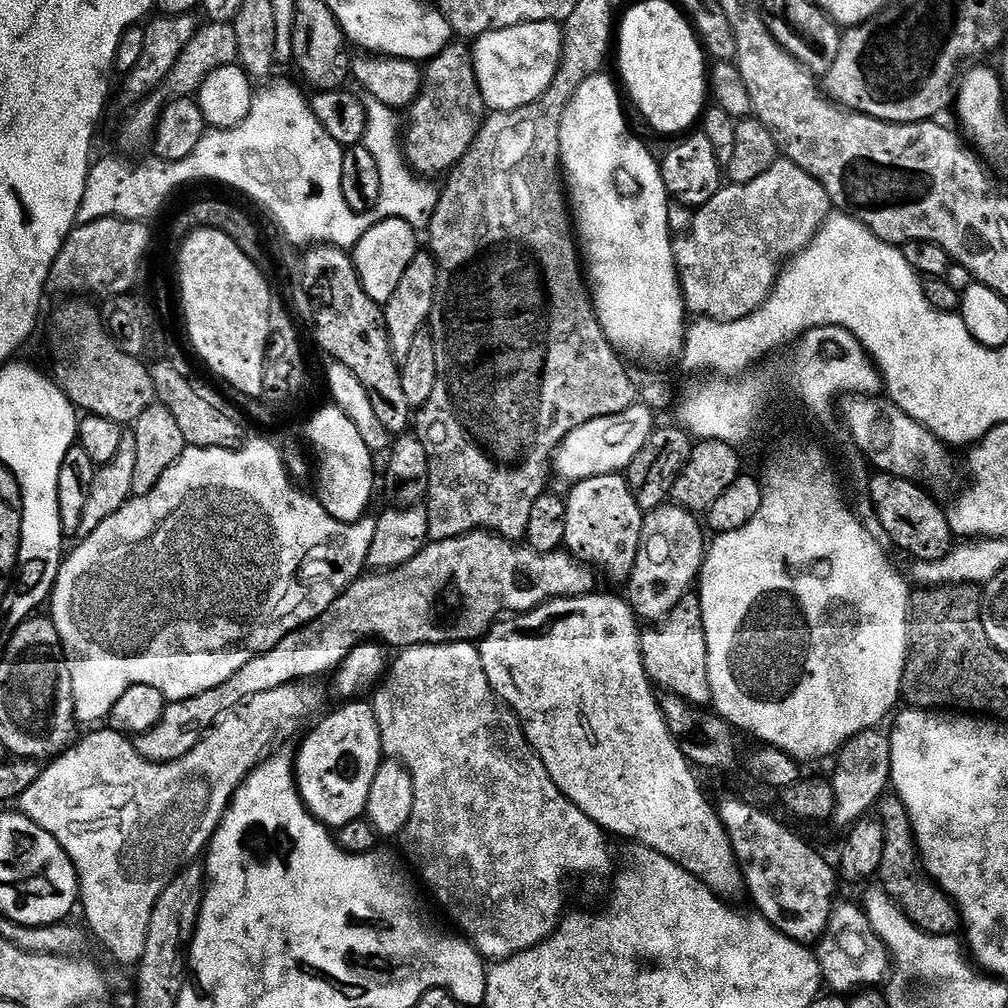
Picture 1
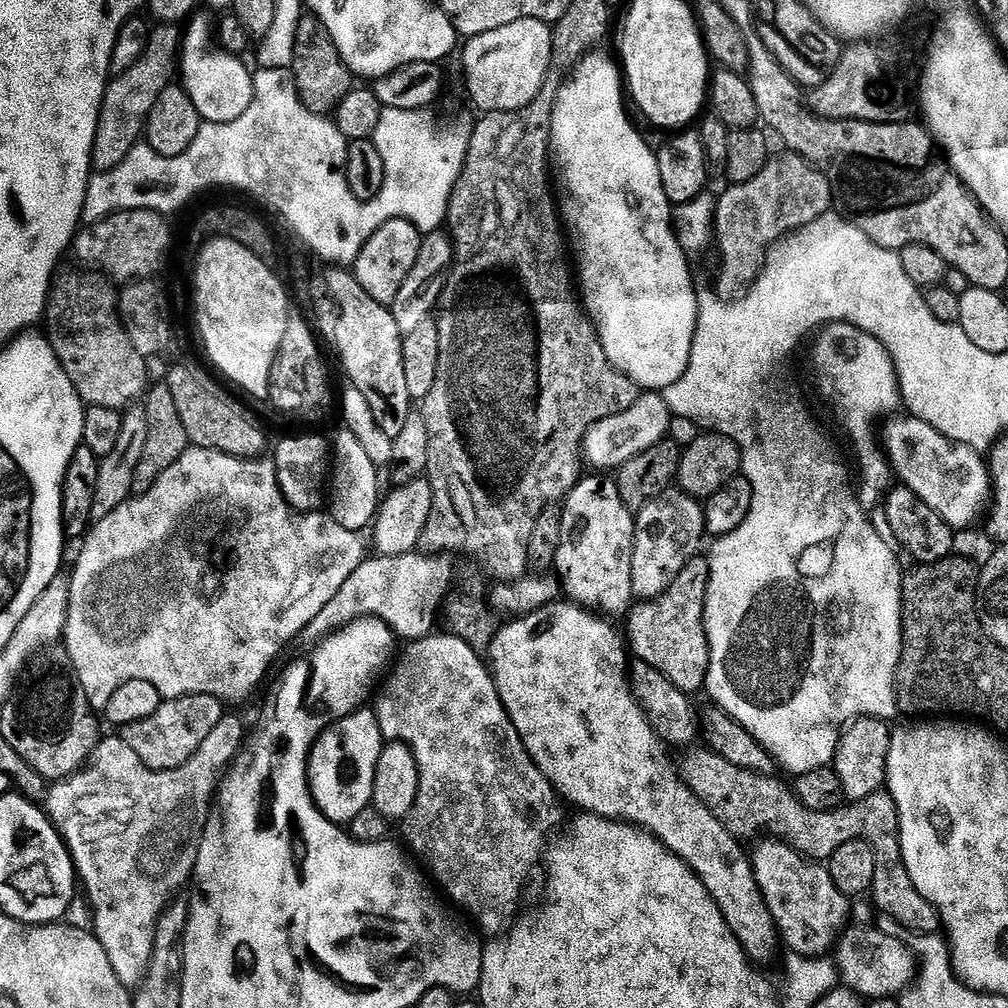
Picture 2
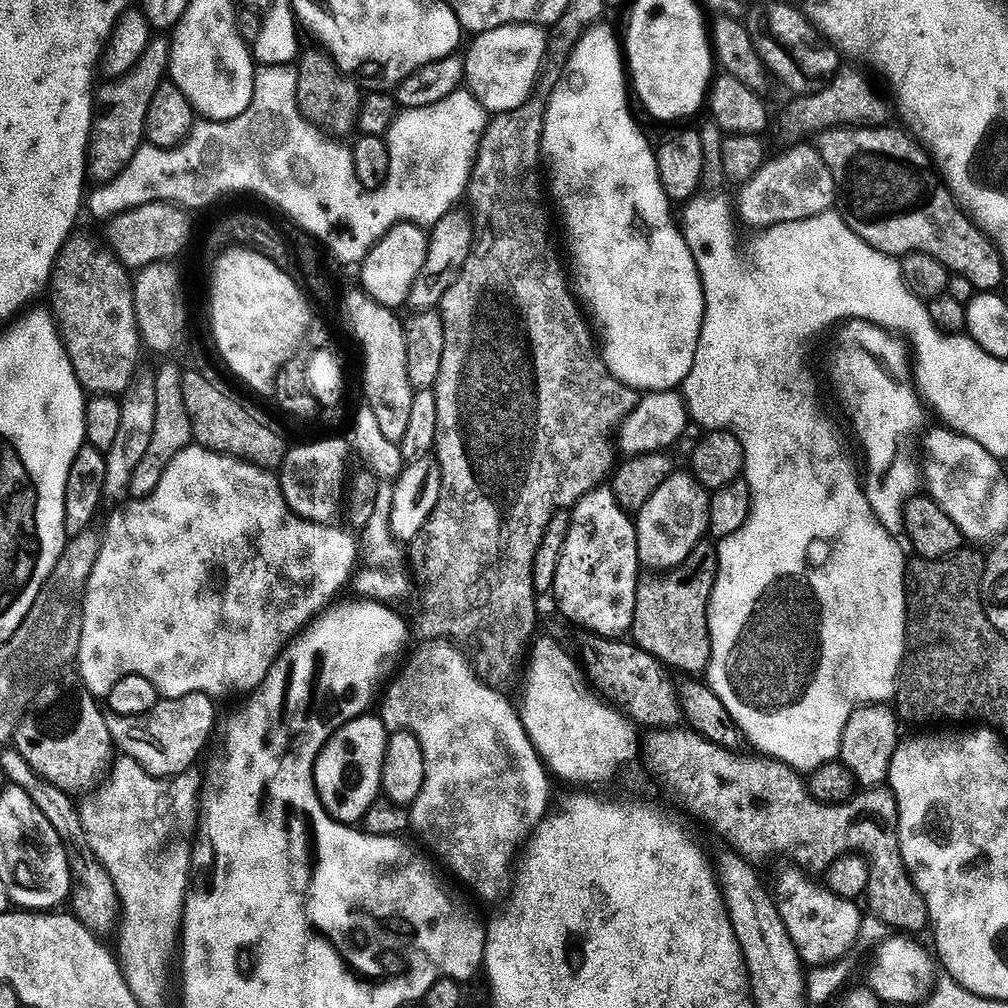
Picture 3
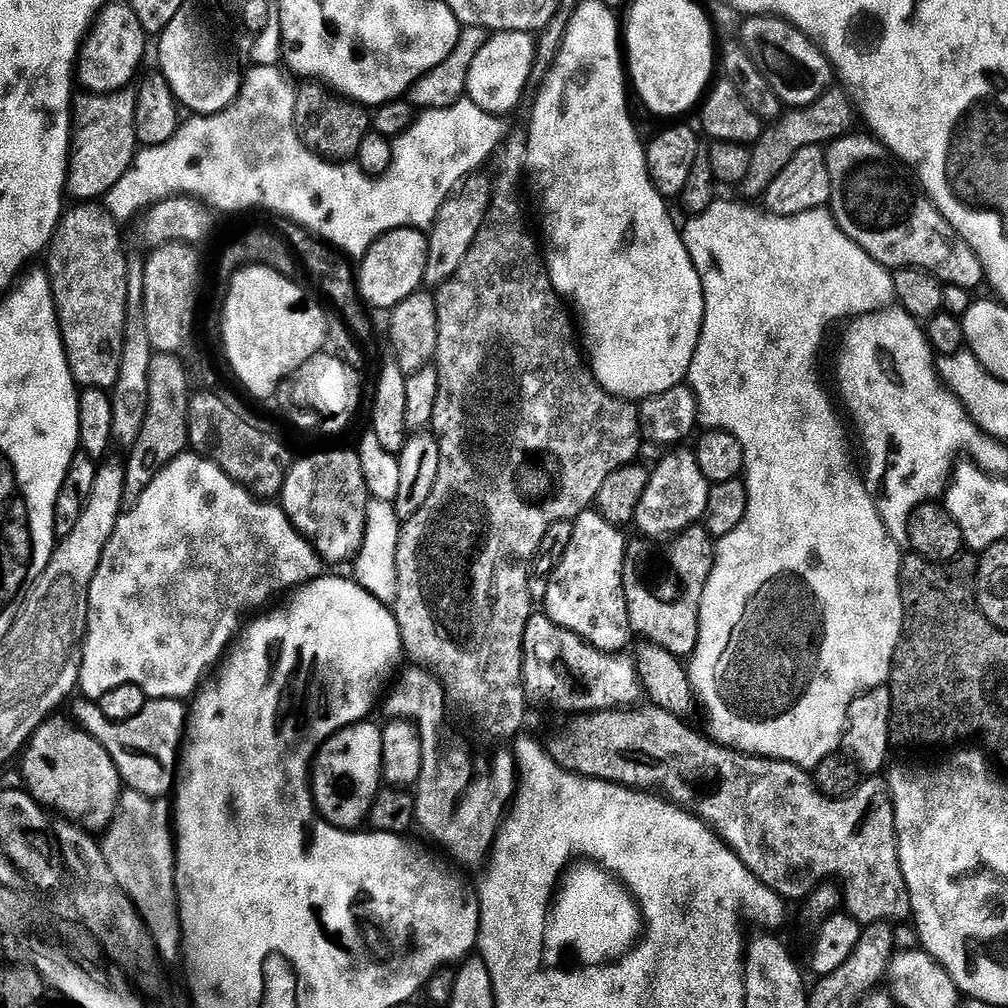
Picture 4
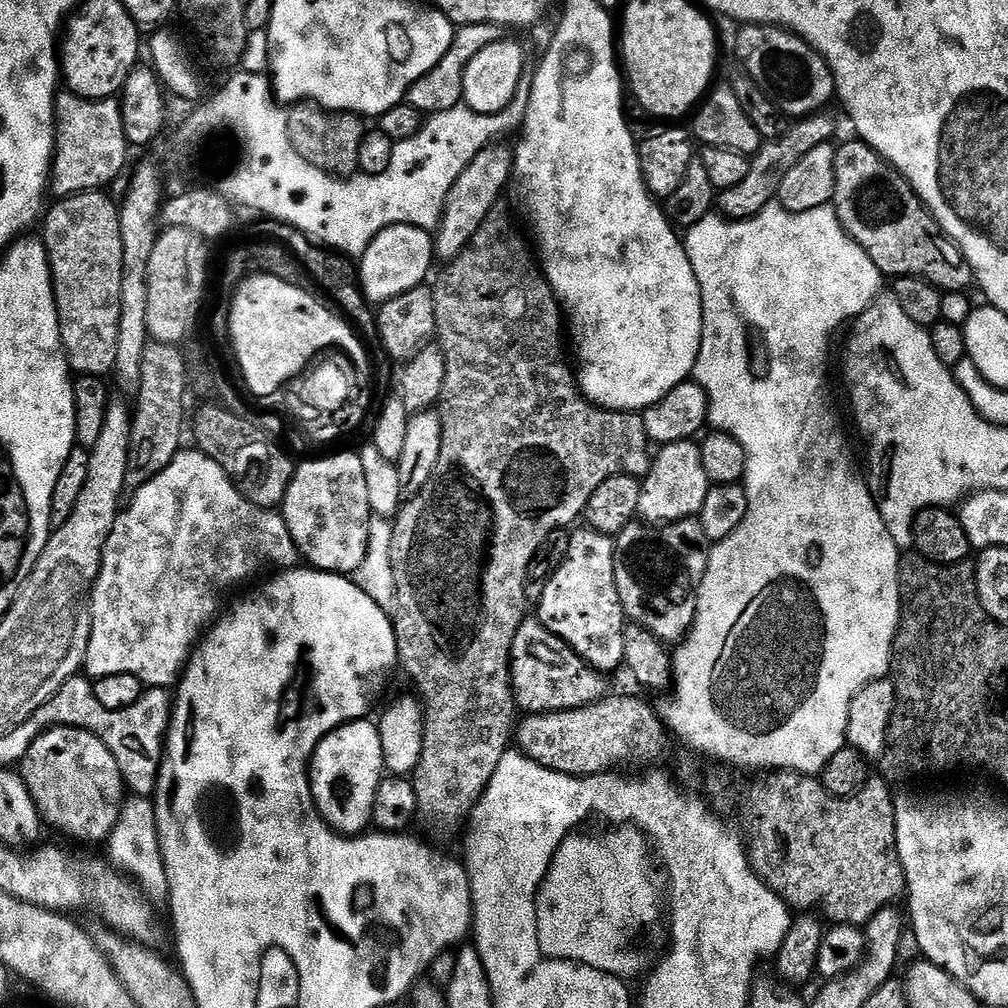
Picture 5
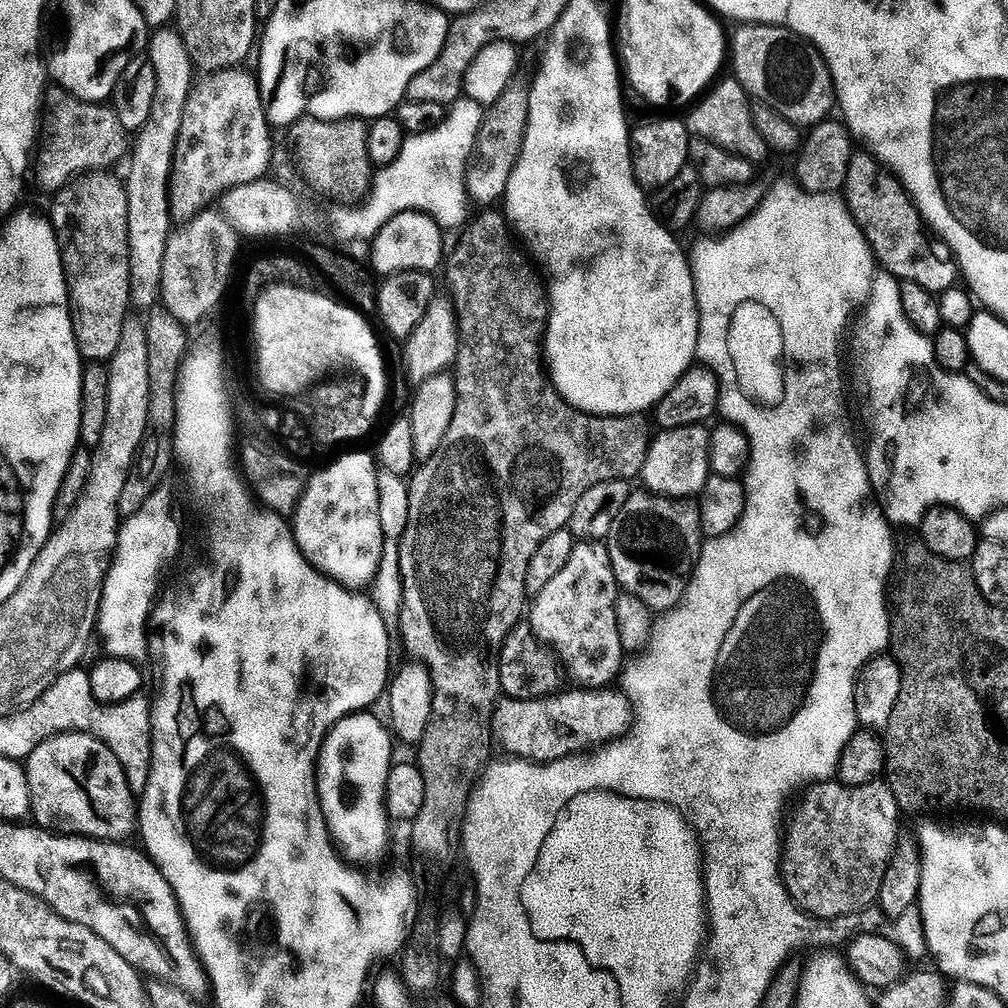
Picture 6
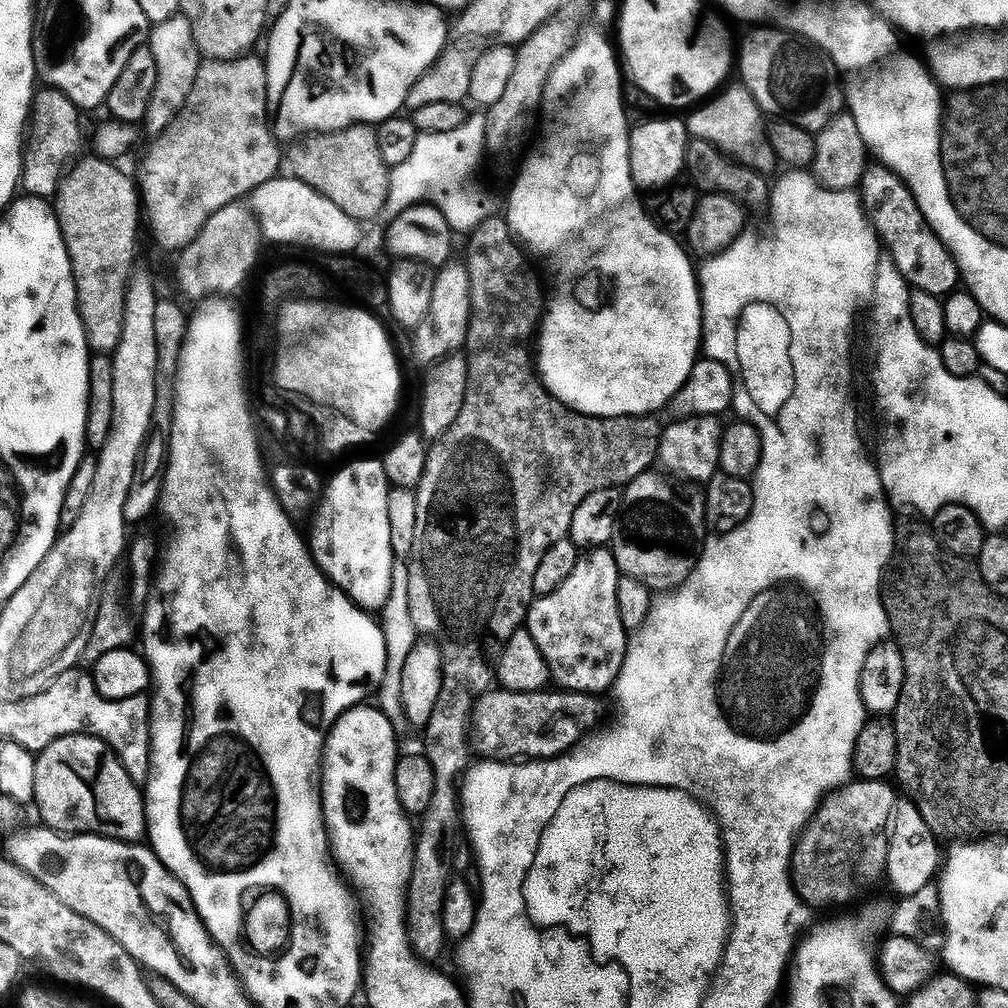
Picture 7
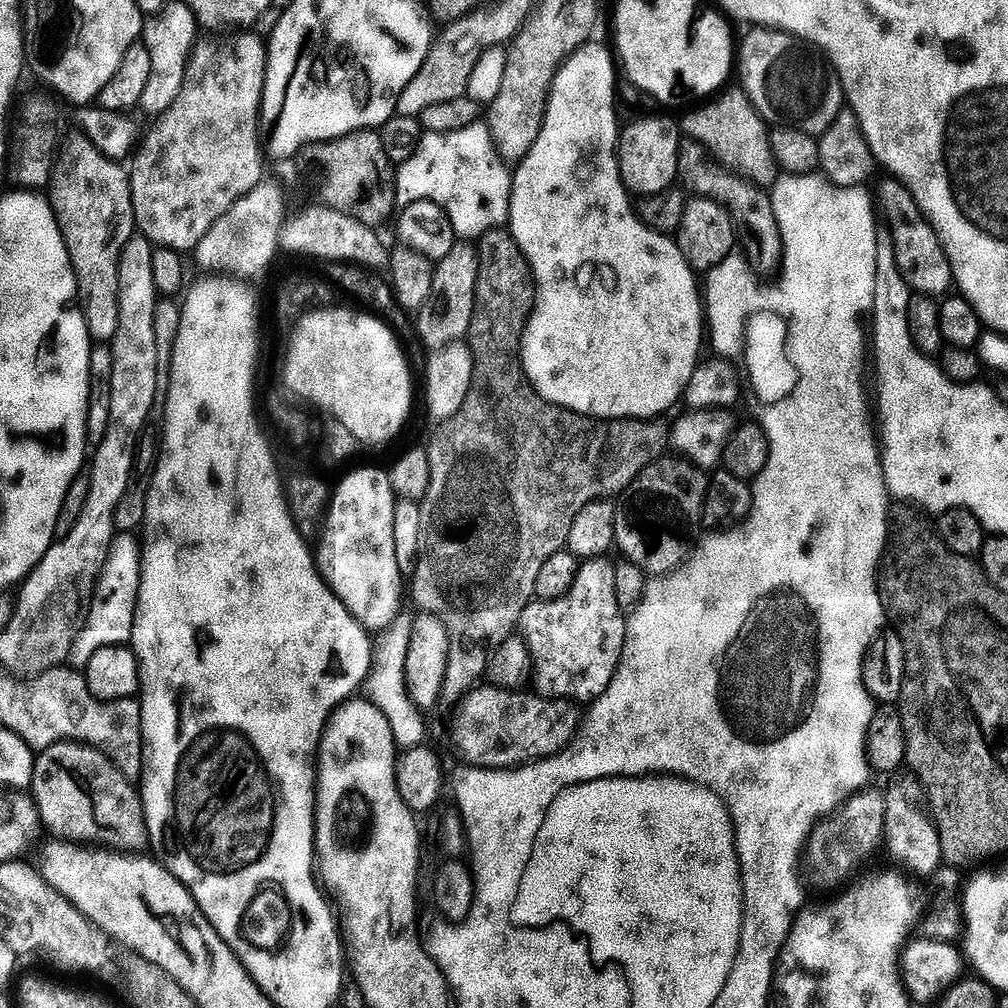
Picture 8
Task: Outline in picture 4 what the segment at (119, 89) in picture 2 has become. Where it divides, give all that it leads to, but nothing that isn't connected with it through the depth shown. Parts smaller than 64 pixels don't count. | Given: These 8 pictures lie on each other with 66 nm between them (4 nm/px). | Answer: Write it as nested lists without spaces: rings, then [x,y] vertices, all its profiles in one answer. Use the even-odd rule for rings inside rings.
[[[131,87],[120,92],[98,92],[95,94],[77,95],[74,100],[74,135],[70,140],[70,165],[68,168],[69,197],[76,202],[96,202],[107,196],[108,191],[118,186],[118,178],[130,170],[132,160],[136,157],[136,110],[138,107],[137,93]]]

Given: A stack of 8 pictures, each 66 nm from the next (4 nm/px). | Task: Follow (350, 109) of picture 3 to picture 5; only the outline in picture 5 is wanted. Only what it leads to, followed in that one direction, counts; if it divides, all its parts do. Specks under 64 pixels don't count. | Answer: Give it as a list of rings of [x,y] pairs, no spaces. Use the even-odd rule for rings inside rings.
[[[311,102],[288,112],[290,138],[300,154],[323,172],[348,178],[361,167],[360,147],[366,135],[365,121],[354,112],[333,112]]]

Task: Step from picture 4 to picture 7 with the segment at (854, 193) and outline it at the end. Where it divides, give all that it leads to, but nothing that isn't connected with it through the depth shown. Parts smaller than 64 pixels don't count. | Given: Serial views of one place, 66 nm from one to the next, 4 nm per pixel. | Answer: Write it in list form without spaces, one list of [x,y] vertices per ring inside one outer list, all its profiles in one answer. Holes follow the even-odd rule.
[[[879,162],[866,167],[864,176],[861,177],[858,185],[858,195],[863,203],[864,212],[872,224],[872,228],[880,238],[883,251],[892,257],[892,261],[898,266],[901,274],[908,279],[908,283],[913,289],[926,294],[934,294],[941,298],[957,291],[959,284],[956,283],[961,283],[962,273],[956,264],[956,260],[953,258],[952,253],[949,252],[948,247],[940,241],[936,231],[928,226],[928,222],[924,219],[914,194],[896,173],[891,172],[889,168],[885,168]]]

